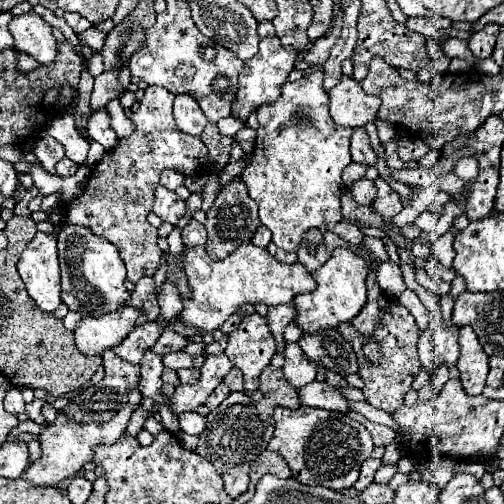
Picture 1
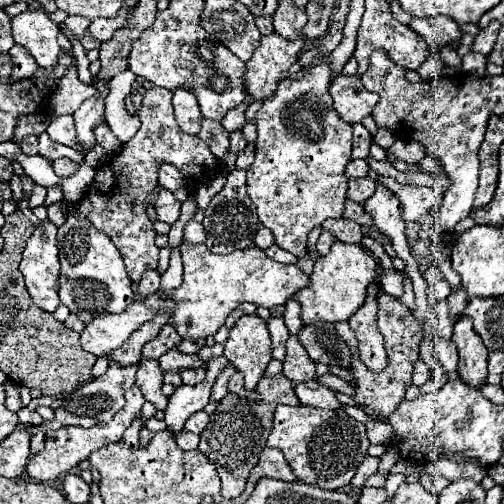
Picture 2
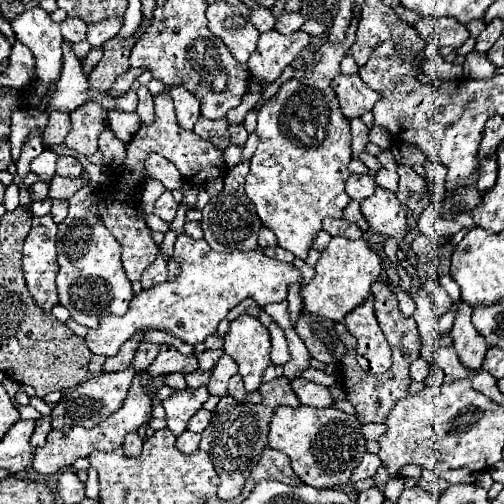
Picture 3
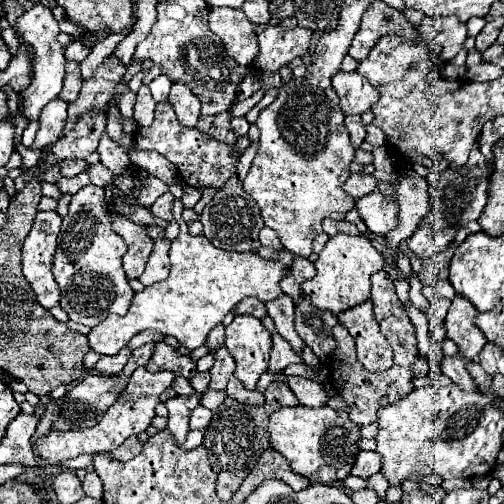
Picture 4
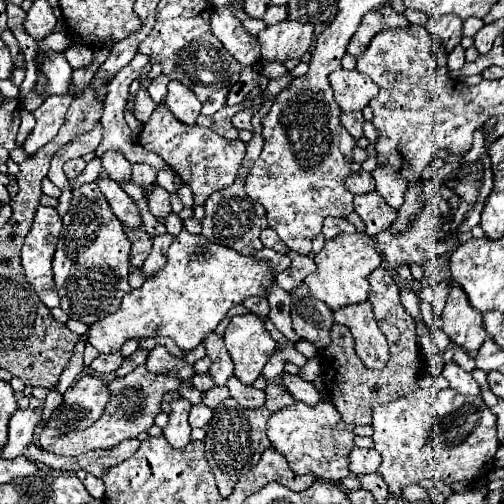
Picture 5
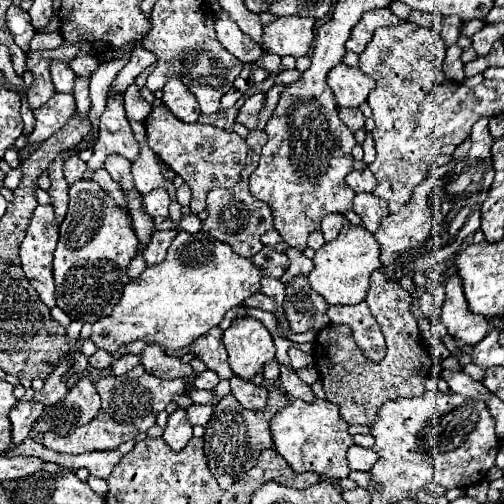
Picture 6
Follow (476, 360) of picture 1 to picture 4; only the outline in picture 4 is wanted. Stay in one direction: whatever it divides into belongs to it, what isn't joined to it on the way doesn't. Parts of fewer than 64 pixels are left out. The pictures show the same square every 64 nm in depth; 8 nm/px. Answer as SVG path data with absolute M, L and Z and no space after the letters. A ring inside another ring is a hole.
M456 294L452 298L450 310L446 314L448 338L458 344L460 354L468 360L476 360L478 352L486 344L484 334L476 328L476 322L474 322L476 316L478 316L478 310L472 308L472 304L464 300L464 296Z

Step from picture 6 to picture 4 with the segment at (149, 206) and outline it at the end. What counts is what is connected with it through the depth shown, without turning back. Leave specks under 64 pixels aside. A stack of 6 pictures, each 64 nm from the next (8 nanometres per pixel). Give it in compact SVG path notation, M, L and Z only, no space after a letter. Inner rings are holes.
M164 192L164 194L150 206L152 216L156 216L156 218L164 218L164 220L172 220L172 212L170 212L172 200L174 200L174 196L172 196L170 192Z

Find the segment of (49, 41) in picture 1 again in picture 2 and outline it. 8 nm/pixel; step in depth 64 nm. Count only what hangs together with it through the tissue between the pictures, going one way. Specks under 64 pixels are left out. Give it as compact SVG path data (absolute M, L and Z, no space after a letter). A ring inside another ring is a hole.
M26 10L12 18L14 42L22 44L40 68L50 70L58 64L58 34L60 26L54 24L44 10Z

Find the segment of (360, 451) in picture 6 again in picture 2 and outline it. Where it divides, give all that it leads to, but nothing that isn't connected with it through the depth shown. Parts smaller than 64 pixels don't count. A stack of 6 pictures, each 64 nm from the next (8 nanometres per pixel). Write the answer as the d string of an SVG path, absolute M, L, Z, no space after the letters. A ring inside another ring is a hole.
M366 456L364 458L364 462L356 468L356 476L352 478L352 484L354 486L362 486L364 484L364 480L368 478L368 476L372 476L372 474L376 474L376 470L378 470L378 458L372 458L372 456Z

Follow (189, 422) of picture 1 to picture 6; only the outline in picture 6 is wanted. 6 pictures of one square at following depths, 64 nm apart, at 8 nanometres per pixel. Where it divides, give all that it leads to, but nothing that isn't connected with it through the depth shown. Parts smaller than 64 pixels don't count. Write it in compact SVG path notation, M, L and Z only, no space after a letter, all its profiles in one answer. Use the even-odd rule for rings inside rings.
M192 404L188 410L188 420L192 426L204 426L212 416L212 406L196 406Z

